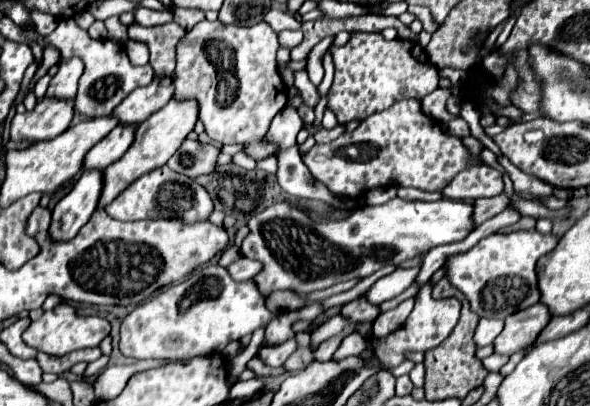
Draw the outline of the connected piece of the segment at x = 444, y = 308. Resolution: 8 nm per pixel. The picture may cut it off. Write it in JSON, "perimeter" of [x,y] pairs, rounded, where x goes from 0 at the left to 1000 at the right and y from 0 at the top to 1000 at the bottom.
{"perimeter":[[[720,700],[710,714],[710,729],[703,739],[703,759],[693,773],[693,783],[690,783],[686,798],[668,818],[663,818],[663,823],[649,828],[649,833],[629,828],[625,833],[625,852],[612,867],[612,887],[619,887],[622,906],[629,906],[636,892],[642,901],[649,901],[649,906],[669,906],[669,901],[676,901],[680,892],[690,887],[693,867],[724,867],[724,862],[734,862],[734,857],[741,857],[768,818],[768,808],[778,793],[778,768],[781,768],[781,744],[775,734],[737,739],[731,729],[731,704]]]}

